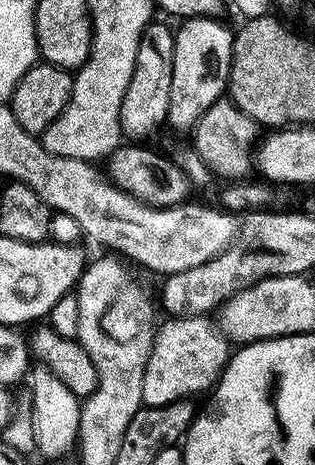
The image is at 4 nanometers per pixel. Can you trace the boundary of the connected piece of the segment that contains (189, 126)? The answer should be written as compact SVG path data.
M190 19L176 31L174 89L170 93L167 126L180 135L191 136L202 117L229 90L236 37L233 28L222 24L220 19Z

